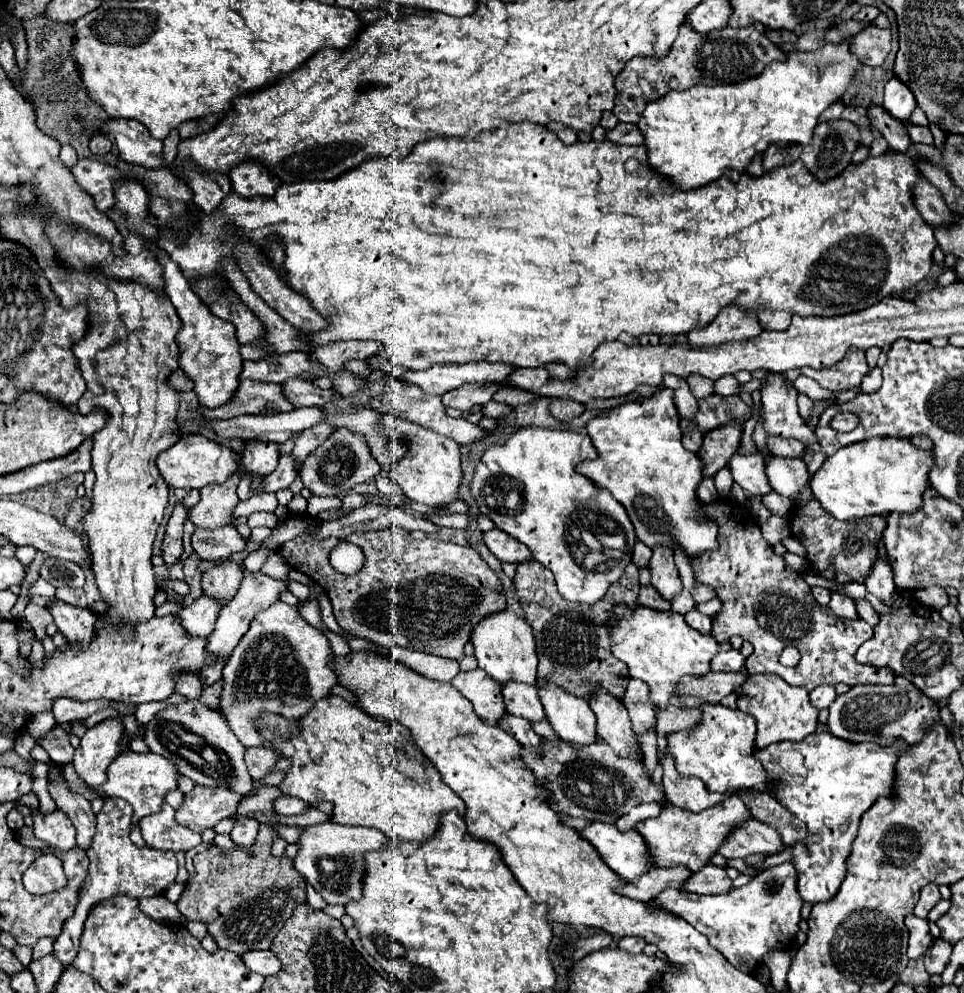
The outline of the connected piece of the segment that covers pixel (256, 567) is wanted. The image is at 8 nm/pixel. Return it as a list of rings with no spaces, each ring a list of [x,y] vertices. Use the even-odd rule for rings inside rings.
[[[261,546],[256,551],[252,552],[246,559],[243,561],[244,566],[252,572],[257,572],[261,569],[263,564],[265,563],[267,556],[270,550]]]

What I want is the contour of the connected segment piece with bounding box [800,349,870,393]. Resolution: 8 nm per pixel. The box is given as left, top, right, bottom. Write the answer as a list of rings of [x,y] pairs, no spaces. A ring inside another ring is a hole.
[[[848,351],[844,355],[844,359],[840,363],[834,363],[832,367],[826,369],[812,369],[812,367],[804,367],[800,369],[802,375],[818,381],[822,387],[830,389],[830,391],[844,391],[844,389],[856,389],[862,381],[862,377],[870,371],[864,351]]]

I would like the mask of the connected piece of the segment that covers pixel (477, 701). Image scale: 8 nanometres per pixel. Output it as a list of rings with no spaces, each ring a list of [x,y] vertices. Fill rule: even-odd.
[[[482,669],[470,673],[458,673],[452,685],[472,701],[474,711],[490,725],[496,725],[496,719],[504,713],[504,701],[500,699],[500,685],[488,677]]]

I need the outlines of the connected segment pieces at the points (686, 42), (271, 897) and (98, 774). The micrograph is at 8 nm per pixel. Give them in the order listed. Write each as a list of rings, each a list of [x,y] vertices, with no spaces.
[[[758,23],[740,27],[740,29],[724,27],[712,33],[704,33],[704,35],[692,31],[688,25],[682,25],[676,41],[672,43],[664,59],[636,57],[626,63],[624,71],[616,77],[618,95],[614,99],[612,113],[618,117],[618,121],[636,123],[646,103],[652,99],[664,97],[668,91],[682,91],[696,83],[706,83],[706,85],[740,83],[740,81],[760,75],[766,69],[766,65],[770,65],[772,61],[780,61],[780,59],[786,59],[784,51],[778,49],[766,37],[764,27]]]
[[[262,825],[254,847],[250,847],[248,851],[236,851],[236,847],[232,847],[230,857],[224,857],[218,847],[210,847],[194,855],[196,875],[192,883],[184,889],[178,901],[178,911],[188,921],[202,921],[220,949],[232,951],[236,955],[244,955],[250,949],[270,949],[272,939],[276,937],[280,927],[284,927],[284,921],[292,915],[294,907],[306,901],[304,877],[292,867],[292,859],[290,857],[274,859],[270,855],[270,847],[274,839],[276,839],[276,833],[272,831],[272,827]]]
[[[108,717],[100,723],[96,723],[94,727],[86,729],[86,735],[80,739],[80,747],[76,749],[76,755],[74,755],[74,761],[72,761],[78,777],[86,785],[98,787],[100,783],[104,783],[106,769],[114,761],[114,757],[120,753],[120,741],[122,739],[124,739],[124,725],[122,725],[120,717]]]

